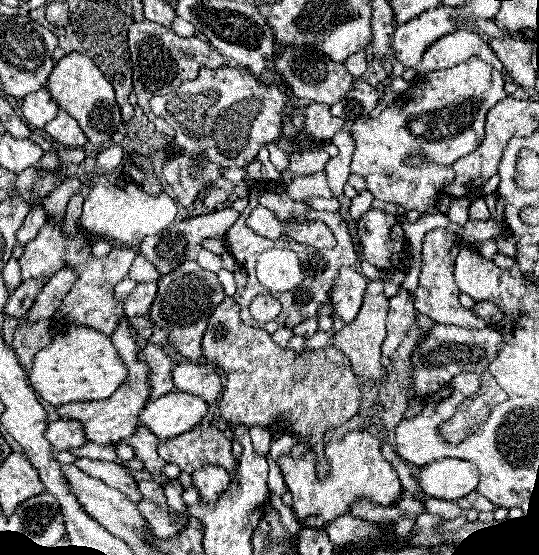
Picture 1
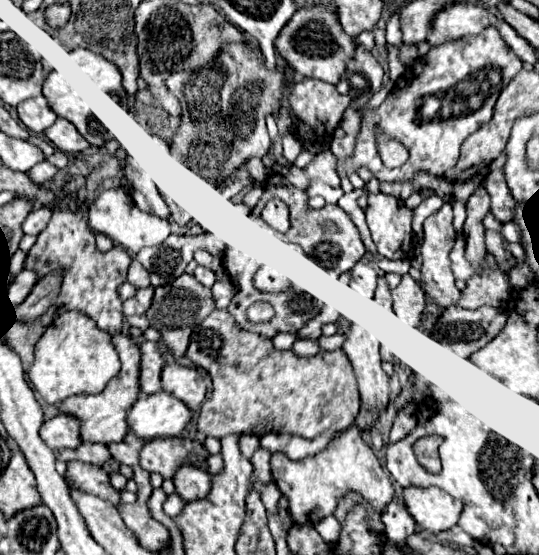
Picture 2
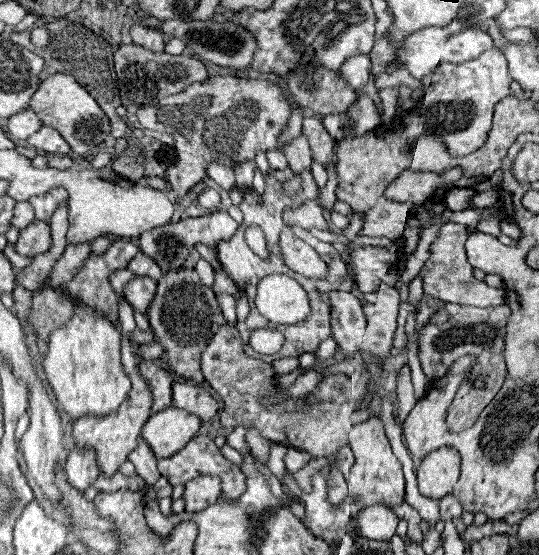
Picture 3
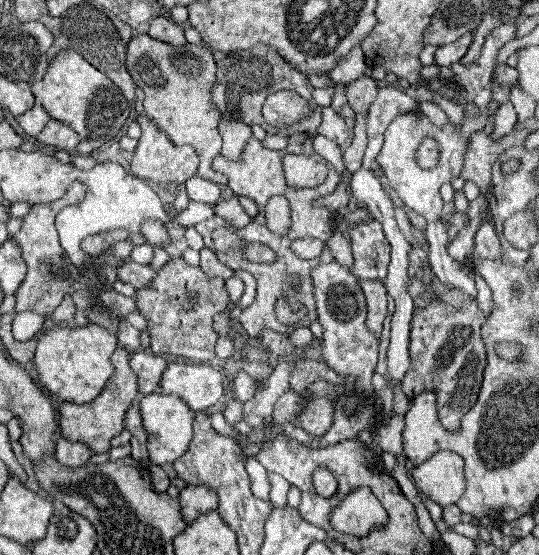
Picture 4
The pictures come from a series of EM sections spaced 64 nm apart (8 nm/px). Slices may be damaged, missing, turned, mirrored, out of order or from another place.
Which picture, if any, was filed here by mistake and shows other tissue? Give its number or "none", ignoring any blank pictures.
none

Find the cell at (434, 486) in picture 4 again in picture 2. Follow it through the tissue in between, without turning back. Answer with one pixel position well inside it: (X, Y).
(434, 510)

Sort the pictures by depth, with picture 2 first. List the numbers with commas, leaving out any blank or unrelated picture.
2, 1, 3, 4

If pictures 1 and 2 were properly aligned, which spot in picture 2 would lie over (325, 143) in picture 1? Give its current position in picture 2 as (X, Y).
(331, 125)

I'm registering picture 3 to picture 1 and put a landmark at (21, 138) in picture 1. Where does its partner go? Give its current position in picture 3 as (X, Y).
(5, 147)

